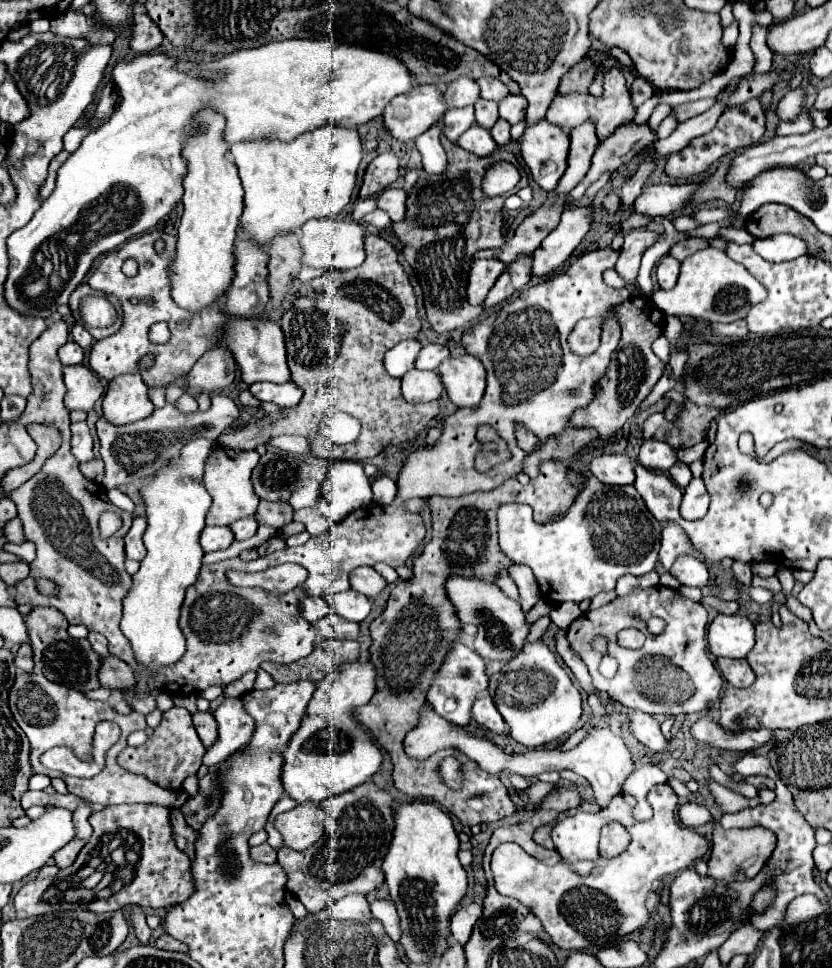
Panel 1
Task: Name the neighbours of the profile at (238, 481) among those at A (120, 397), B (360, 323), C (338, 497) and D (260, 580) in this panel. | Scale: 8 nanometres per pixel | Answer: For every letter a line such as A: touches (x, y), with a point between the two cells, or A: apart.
A: apart
B: touches (235, 449)
C: apart
D: apart

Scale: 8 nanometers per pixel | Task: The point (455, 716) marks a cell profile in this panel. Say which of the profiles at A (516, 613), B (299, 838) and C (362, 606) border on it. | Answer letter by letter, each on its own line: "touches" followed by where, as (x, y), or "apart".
A: touches (479, 654)
B: apart
C: apart

